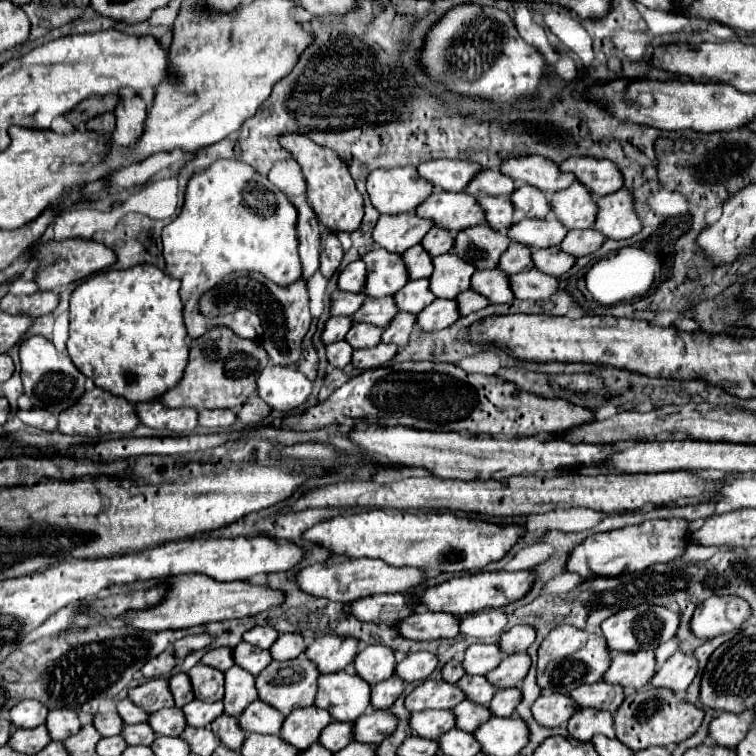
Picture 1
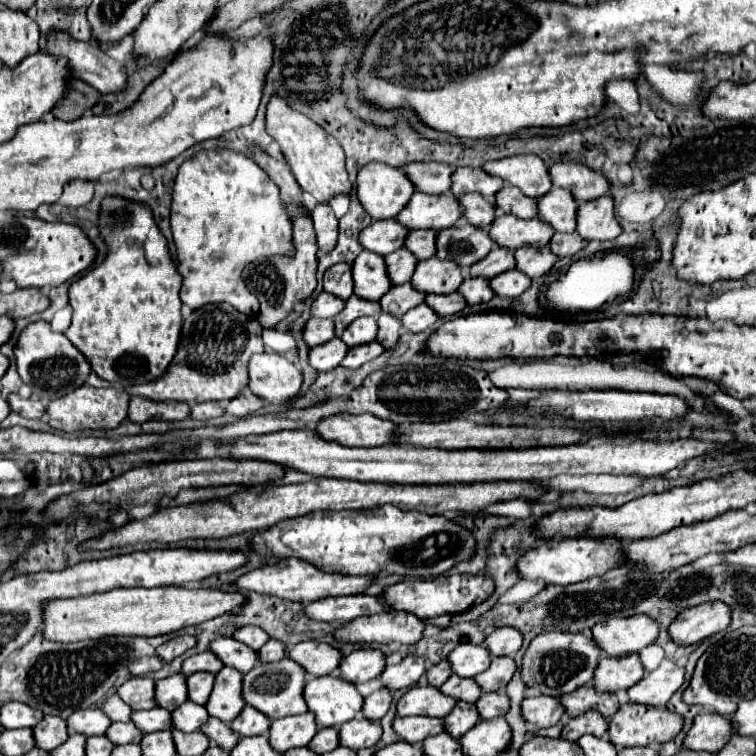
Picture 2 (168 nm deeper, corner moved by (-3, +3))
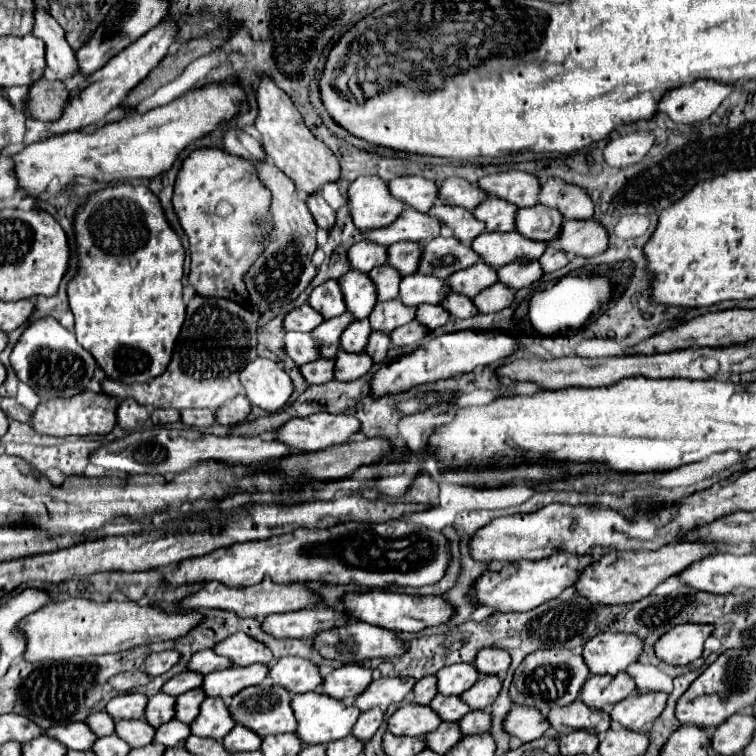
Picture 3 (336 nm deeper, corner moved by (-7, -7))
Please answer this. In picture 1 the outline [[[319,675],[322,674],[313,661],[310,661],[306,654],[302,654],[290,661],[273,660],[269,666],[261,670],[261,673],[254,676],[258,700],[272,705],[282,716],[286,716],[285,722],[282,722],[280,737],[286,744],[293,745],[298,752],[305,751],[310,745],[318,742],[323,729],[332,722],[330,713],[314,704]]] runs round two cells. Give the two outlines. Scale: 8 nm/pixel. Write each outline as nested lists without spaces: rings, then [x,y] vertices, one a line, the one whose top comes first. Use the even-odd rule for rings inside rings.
[[[306,654],[299,655],[290,661],[273,662],[254,676],[255,687],[258,691],[258,700],[264,704],[272,705],[275,710],[288,716],[294,709],[305,708],[313,705],[318,691],[318,678],[322,675],[313,661]]]
[[[315,704],[294,709],[282,722],[280,737],[298,752],[305,751],[318,742],[321,732],[331,722],[330,713],[317,708]]]

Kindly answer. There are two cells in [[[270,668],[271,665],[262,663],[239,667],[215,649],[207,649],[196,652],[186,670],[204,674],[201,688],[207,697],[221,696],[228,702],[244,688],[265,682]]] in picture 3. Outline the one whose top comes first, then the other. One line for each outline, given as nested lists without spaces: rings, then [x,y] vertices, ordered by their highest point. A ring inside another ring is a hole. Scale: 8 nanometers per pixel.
[[[207,649],[196,652],[196,655],[190,659],[186,670],[201,672],[206,675],[219,670],[233,668],[233,666],[235,665],[232,660],[229,660],[226,656],[218,654],[215,649]]]
[[[262,663],[244,667],[235,665],[233,668],[204,675],[201,688],[207,697],[221,696],[228,702],[244,688],[265,682],[269,678],[270,668],[271,665]]]

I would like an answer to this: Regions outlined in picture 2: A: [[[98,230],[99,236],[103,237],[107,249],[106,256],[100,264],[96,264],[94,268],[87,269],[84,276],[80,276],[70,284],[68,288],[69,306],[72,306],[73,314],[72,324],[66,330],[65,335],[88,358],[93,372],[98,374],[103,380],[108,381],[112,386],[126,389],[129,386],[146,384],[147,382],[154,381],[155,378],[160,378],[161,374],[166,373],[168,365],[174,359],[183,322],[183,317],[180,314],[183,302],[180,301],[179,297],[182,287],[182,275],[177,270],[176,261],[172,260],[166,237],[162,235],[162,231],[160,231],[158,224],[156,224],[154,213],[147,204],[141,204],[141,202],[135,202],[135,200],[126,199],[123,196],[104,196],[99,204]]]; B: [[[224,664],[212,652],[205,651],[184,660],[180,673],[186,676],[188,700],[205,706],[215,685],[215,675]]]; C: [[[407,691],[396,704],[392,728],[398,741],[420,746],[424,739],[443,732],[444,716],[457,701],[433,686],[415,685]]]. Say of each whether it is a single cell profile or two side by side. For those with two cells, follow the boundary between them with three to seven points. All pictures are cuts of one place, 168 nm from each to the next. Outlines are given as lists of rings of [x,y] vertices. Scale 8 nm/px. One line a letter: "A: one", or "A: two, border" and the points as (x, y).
A: one
B: two, border (214, 675), (210, 671), (196, 671), (186, 677)
C: two, border (396, 717), (424, 715), (443, 718)

